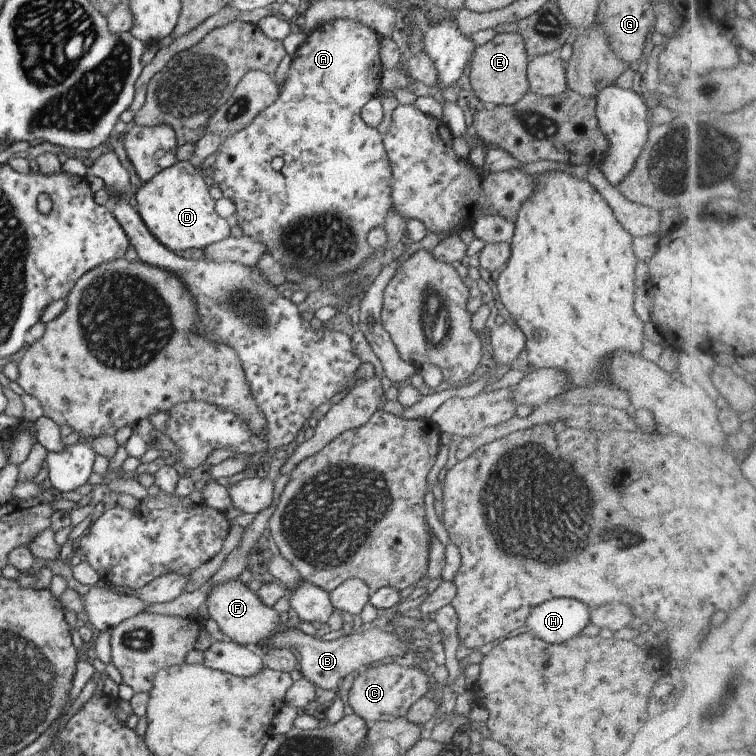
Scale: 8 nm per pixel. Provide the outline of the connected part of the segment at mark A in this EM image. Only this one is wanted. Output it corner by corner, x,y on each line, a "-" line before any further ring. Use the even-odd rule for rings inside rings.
345,17
336,18
319,25
307,34
304,42
299,45
291,55
292,62
288,70
285,84
278,91
278,97
273,104
265,107
245,128
231,133
227,138
222,138
216,151
214,164
210,167
211,178
217,184
221,194
233,202
235,211
232,221
241,228
243,235
251,240
261,243
266,253
286,270
288,266
297,266
297,270
314,277
316,287
336,285
349,273
363,267
363,262
372,255
373,249
367,242
368,232
375,227
382,226
385,212
390,210
391,171
387,160
386,150
382,143
382,137
376,129
367,126
360,117
363,105
379,90
378,80
381,72
380,56
378,53
379,35
368,26

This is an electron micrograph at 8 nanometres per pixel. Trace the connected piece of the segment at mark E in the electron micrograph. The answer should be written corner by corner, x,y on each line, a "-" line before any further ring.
495,33
488,42
475,47
469,61
468,82
473,94
485,105
507,106
528,91
523,37
518,33

